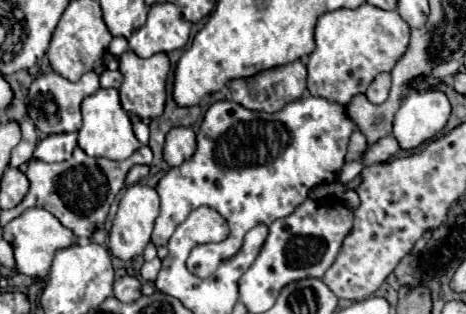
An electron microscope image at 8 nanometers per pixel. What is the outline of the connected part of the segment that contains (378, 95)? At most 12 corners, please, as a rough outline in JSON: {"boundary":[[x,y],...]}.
{"boundary":[[383,72],[367,88],[373,104],[387,100],[391,74]]}

